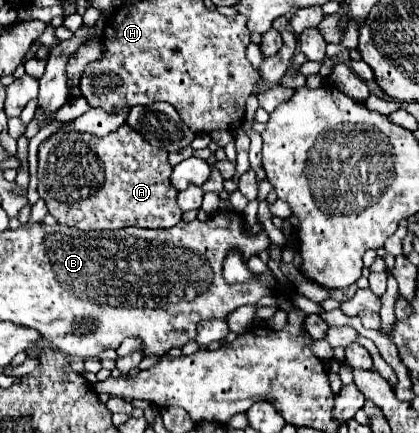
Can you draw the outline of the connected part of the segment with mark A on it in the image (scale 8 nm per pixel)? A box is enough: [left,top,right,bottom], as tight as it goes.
[38,124,182,230]

